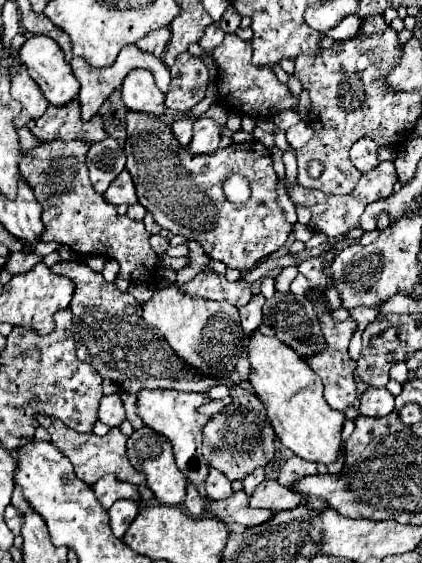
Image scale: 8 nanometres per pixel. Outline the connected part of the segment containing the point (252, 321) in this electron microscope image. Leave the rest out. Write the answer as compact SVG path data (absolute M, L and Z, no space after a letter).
M257 294L257 296L251 298L251 302L247 306L243 306L239 310L239 314L241 314L241 326L243 326L245 334L253 334L263 324L263 312L261 312L263 304L265 304L263 294Z

